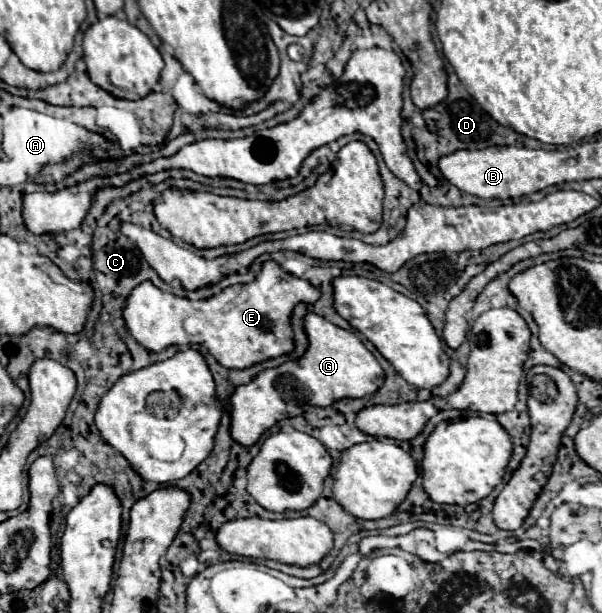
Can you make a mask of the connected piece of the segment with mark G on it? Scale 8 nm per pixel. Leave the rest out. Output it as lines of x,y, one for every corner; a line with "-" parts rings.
309,313
305,317
305,331
309,337
309,349
299,361
283,363
275,369
265,369
251,383
241,385
231,395
231,437
241,445
255,445
265,431
287,417
303,413
303,391
305,409
327,407
345,397
373,395
385,381
385,371
363,341
353,333
345,331
325,317

